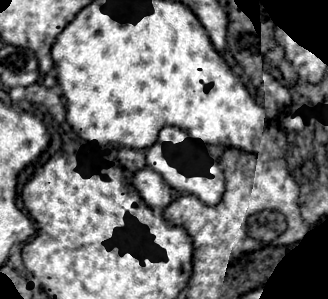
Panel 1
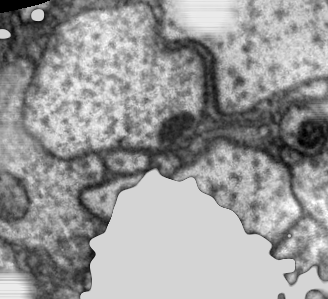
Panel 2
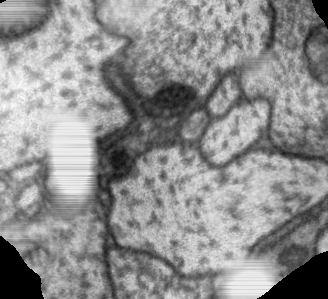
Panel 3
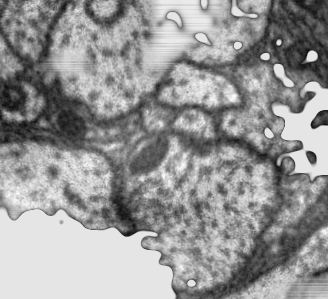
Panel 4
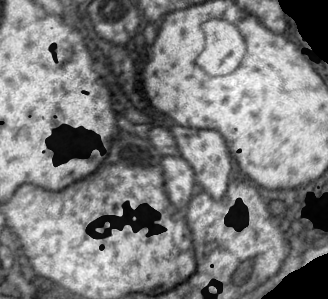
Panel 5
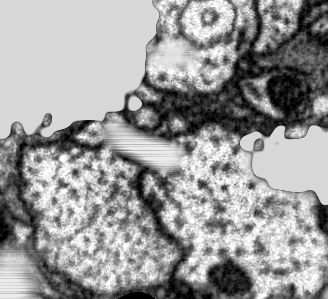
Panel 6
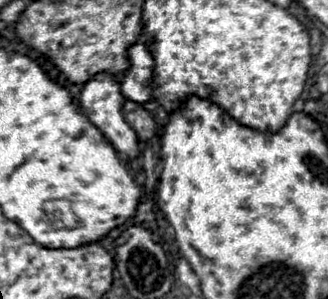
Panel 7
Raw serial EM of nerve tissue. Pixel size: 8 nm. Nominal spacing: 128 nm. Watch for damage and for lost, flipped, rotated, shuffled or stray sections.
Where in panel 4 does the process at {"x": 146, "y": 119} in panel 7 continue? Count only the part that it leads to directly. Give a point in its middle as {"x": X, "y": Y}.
{"x": 154, "y": 119}

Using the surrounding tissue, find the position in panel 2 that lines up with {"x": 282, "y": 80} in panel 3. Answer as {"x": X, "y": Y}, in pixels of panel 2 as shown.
{"x": 54, "y": 195}

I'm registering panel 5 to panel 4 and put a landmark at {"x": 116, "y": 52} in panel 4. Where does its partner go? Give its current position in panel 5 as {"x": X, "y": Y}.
{"x": 186, "y": 80}

